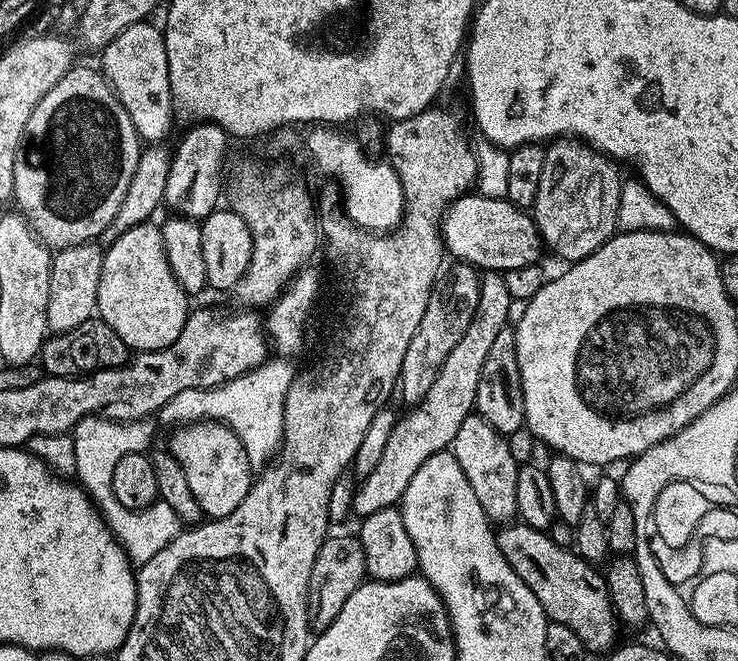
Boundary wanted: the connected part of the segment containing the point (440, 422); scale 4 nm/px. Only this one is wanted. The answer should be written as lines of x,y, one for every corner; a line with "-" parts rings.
492,270
481,279
481,297
469,328
454,350
450,351
440,372
434,378
433,385
427,390
419,404
409,407
405,416
396,421
394,430
386,442
386,450
378,462
378,466
354,496
354,512
363,518
383,508
399,505
404,498
406,486
410,486
410,478
418,474
418,466
426,462
435,452
443,452
451,445
454,434
458,434
458,426
467,416
473,415
478,394
478,378
482,378
482,362
486,362
486,354
494,343
494,338
509,327
508,315
514,308
510,298
510,290
506,290
506,282
501,273

